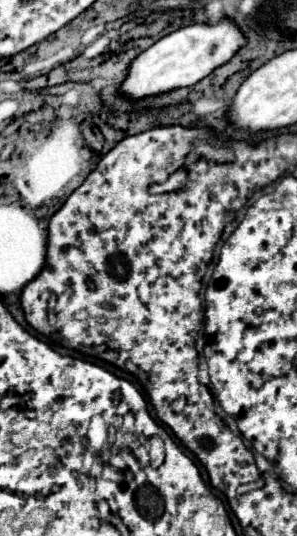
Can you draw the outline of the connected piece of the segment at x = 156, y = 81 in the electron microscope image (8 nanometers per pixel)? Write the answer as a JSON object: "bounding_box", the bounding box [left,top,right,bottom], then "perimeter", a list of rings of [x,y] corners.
{"bounding_box":[122,18,248,98],"perimeter":[[[222,18],[214,24],[200,22],[184,26],[156,44],[152,44],[146,52],[142,52],[128,70],[128,78],[122,84],[122,92],[132,98],[154,96],[160,92],[168,92],[182,86],[192,86],[212,74],[218,66],[230,62],[234,54],[248,44],[248,38],[242,34],[238,24],[232,18]]]}

